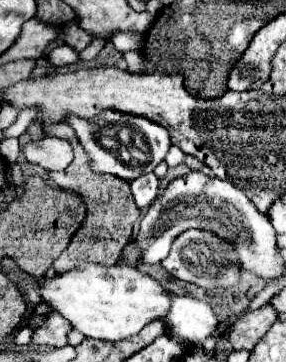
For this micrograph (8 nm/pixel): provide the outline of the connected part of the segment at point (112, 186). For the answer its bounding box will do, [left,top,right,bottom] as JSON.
[47,124,139,272]

